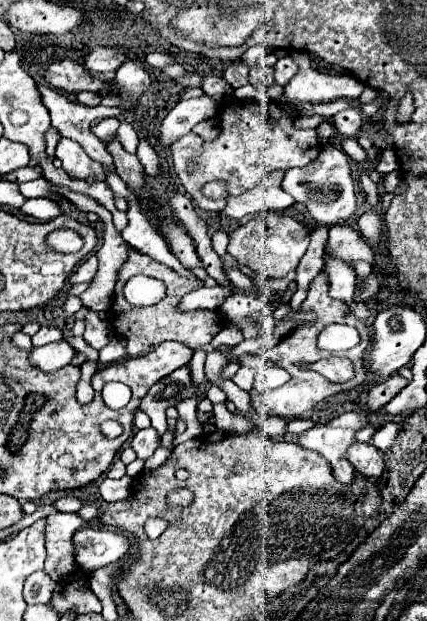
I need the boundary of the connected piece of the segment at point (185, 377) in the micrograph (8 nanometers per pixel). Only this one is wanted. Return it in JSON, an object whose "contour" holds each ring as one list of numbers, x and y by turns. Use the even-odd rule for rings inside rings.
{"contour":[[187,366,171,372,167,378,159,380,145,398,139,404,139,410,143,410,151,418,151,426,163,434,167,430,167,420,165,420,165,410,169,406,177,406,181,400,193,396,197,388,191,382,191,372]]}

